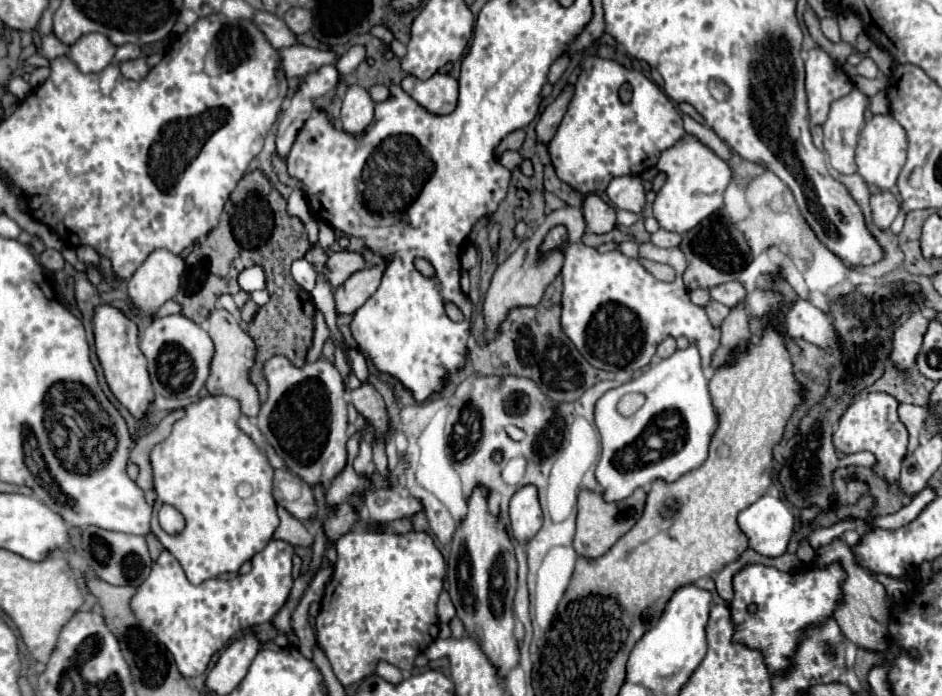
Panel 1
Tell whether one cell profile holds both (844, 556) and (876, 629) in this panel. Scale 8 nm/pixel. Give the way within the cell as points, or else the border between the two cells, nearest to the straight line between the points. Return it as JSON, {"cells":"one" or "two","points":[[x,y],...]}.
{"cells":"one","points":[[883,625]]}

